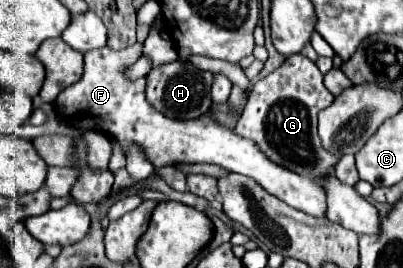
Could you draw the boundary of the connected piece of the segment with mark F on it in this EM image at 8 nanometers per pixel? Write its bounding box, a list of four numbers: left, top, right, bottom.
[55,42,325,216]

